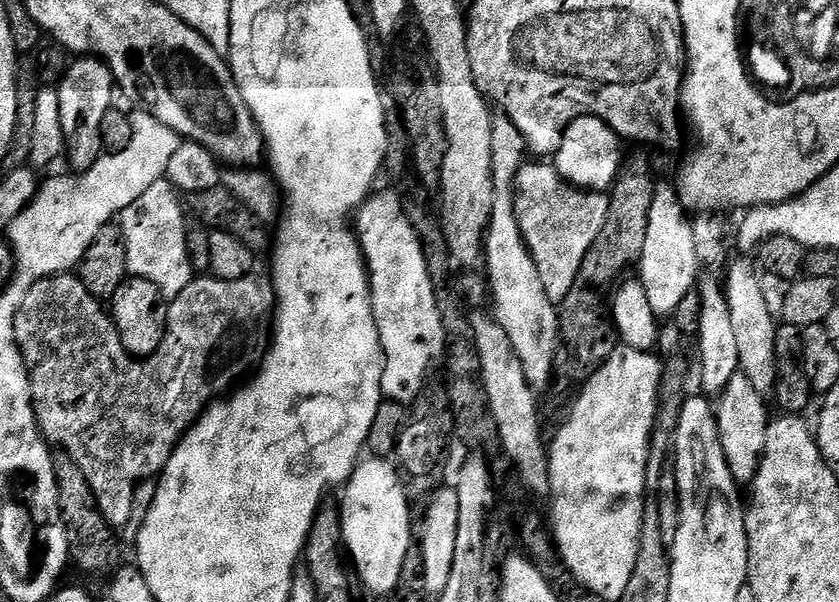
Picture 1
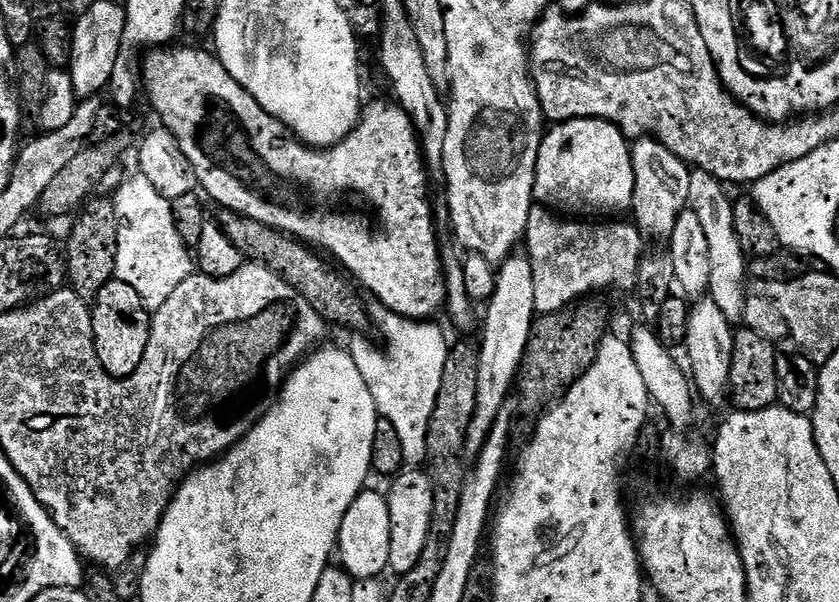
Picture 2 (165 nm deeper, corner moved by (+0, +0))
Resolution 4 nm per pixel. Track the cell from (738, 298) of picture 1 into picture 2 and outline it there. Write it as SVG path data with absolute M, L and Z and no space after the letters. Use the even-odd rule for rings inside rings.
M693 171L690 178L689 205L694 206L702 227L709 242L710 282L707 293L728 319L728 323L736 326L743 321L744 303L744 276L749 275L750 264L746 253L738 242L738 234L734 228L734 200L728 197L729 189L716 177L708 172Z

